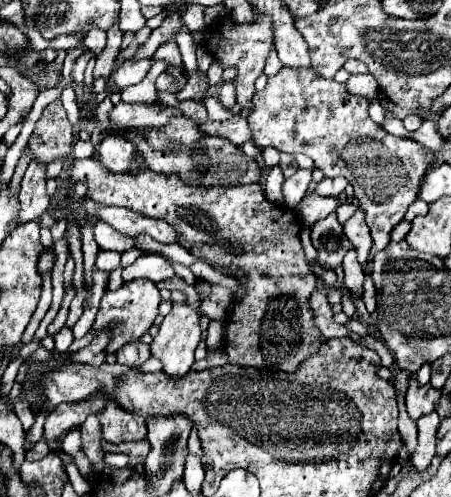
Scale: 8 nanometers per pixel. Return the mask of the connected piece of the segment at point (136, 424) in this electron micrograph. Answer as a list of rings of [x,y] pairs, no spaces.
[[[108,401],[104,407],[104,413],[96,415],[102,427],[102,439],[108,443],[130,443],[130,441],[140,441],[146,437],[146,419],[144,417],[134,417],[134,413],[122,413],[114,401]]]

